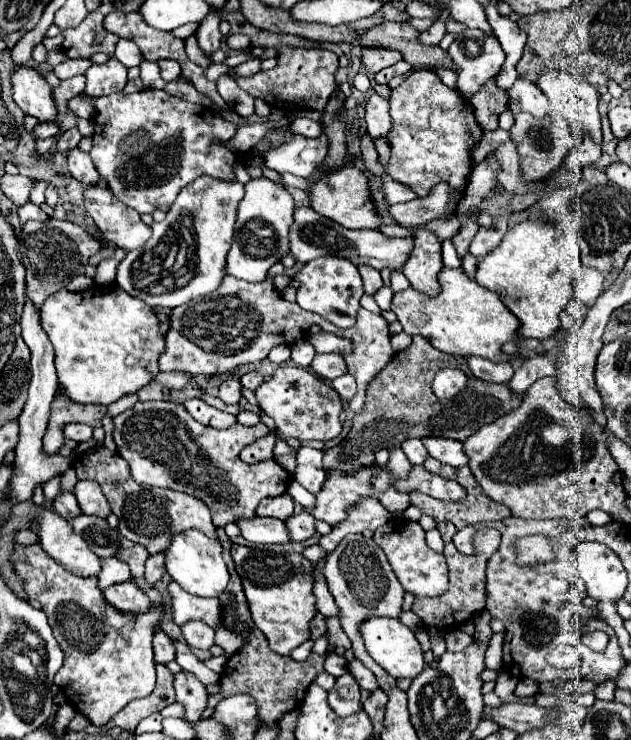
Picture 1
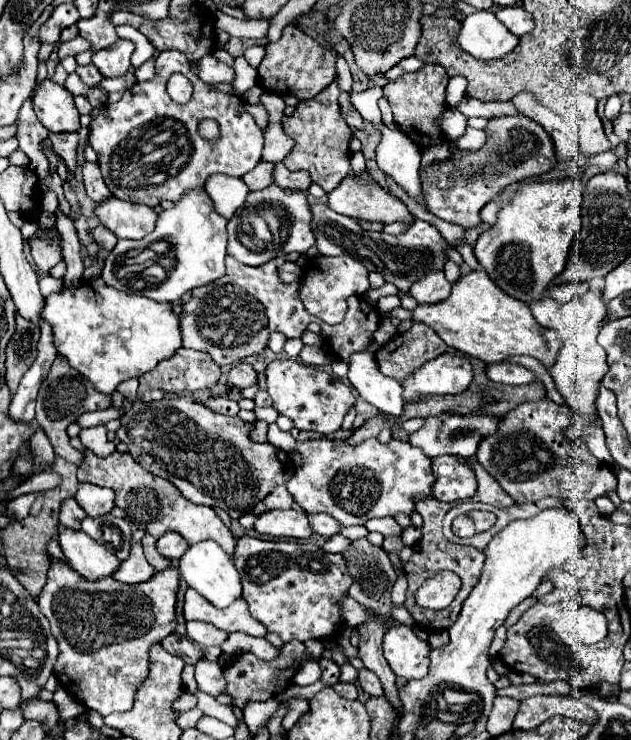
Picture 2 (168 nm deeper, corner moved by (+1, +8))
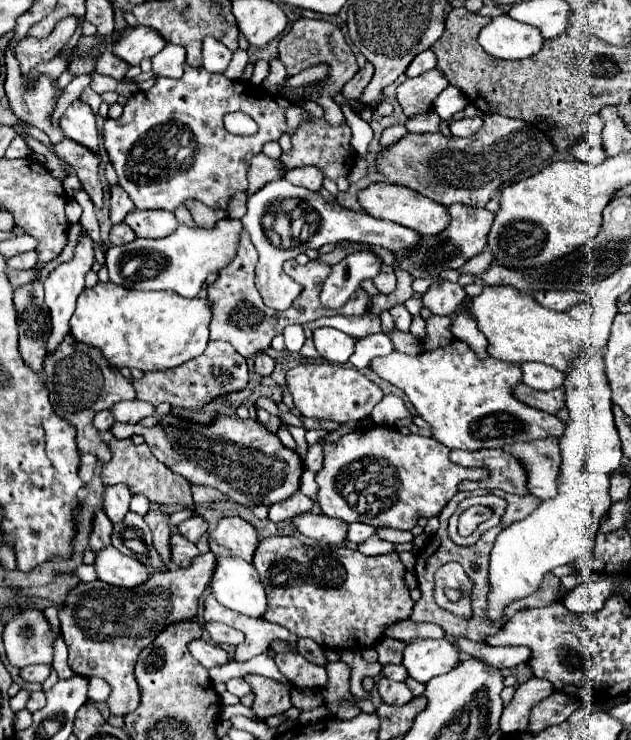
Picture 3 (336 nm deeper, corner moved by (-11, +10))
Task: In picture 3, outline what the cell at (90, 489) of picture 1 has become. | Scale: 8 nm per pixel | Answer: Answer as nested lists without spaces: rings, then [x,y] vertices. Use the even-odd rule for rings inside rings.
[[[126,484],[104,486],[104,512],[112,522],[122,522],[130,508],[130,490]]]

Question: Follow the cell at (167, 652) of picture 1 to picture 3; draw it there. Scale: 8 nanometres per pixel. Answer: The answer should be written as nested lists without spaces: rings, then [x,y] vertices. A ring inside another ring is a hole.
[[[202,638],[192,640],[192,642],[188,644],[188,650],[190,650],[190,654],[192,654],[202,666],[206,666],[206,668],[220,666],[220,664],[226,664],[226,662],[230,660],[228,654],[226,654],[220,646],[208,644],[208,642],[204,642]]]

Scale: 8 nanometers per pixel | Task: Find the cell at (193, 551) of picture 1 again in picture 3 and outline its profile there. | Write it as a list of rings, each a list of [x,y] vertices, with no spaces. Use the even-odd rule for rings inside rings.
[[[216,556],[216,568],[212,572],[214,598],[236,612],[248,616],[264,616],[266,592],[260,584],[256,568],[236,556]]]

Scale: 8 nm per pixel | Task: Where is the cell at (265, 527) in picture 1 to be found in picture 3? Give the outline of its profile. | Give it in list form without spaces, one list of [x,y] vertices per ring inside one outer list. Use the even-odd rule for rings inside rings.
[[[304,512],[300,516],[294,516],[292,524],[300,534],[304,534],[312,540],[320,540],[324,544],[344,542],[346,530],[348,530],[348,524],[344,520],[330,518],[324,514],[312,514],[312,512]]]

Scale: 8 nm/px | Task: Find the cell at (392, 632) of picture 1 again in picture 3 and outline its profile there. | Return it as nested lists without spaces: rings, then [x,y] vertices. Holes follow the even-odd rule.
[[[416,638],[406,642],[402,664],[414,680],[426,684],[430,678],[446,674],[458,664],[458,650],[446,638]]]

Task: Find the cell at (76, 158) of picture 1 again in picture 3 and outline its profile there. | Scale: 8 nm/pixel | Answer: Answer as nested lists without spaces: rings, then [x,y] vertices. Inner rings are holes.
[[[110,186],[110,218],[114,224],[122,222],[124,216],[134,210],[134,204],[130,200],[130,196],[120,188],[120,186]]]

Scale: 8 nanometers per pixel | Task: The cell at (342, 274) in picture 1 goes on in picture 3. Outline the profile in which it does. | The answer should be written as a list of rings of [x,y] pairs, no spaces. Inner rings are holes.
[[[352,252],[340,264],[332,266],[320,294],[324,308],[342,308],[352,292],[360,288],[364,280],[372,280],[380,272],[380,258],[370,252]]]

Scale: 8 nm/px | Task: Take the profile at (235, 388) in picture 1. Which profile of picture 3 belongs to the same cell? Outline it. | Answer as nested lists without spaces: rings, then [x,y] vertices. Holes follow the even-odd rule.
[[[258,354],[258,356],[254,358],[254,372],[256,372],[258,376],[270,376],[272,370],[274,370],[274,360],[272,360],[270,356]]]

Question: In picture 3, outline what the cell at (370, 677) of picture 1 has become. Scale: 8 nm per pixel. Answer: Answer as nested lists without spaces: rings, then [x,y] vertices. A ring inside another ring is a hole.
[[[380,678],[378,692],[386,704],[406,704],[414,698],[410,688],[406,688],[404,682],[394,682],[388,678]]]

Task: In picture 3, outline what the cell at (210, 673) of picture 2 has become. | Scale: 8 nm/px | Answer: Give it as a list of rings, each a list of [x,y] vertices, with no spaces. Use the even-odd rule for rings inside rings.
[[[238,678],[238,680],[228,680],[228,682],[226,682],[226,690],[228,690],[230,694],[234,694],[234,696],[242,698],[244,694],[248,694],[248,692],[250,692],[250,686],[246,684],[246,680]]]

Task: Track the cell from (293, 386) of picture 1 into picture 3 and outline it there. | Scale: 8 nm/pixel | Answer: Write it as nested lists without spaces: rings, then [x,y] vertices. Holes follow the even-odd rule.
[[[304,362],[288,370],[286,384],[292,392],[294,406],[300,410],[302,416],[316,418],[316,420],[332,420],[332,422],[358,422],[368,418],[372,408],[382,400],[382,390],[370,382],[364,374],[356,368],[346,368],[338,364],[316,364]]]

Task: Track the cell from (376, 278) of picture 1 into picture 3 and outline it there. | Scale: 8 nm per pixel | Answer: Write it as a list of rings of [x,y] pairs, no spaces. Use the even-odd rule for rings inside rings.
[[[380,272],[378,276],[376,276],[376,280],[372,280],[374,284],[376,284],[376,288],[382,292],[382,294],[390,294],[390,292],[394,292],[394,288],[396,288],[396,274],[384,274],[384,272]]]

